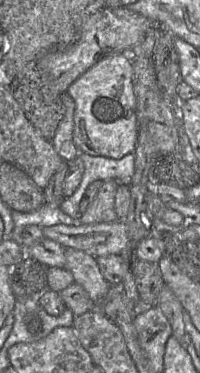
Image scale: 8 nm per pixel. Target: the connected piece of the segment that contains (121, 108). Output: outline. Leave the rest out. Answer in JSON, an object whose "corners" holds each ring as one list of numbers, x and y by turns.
{"corners":[[122,53,101,58,68,88,75,102,73,142,79,153,120,159,134,153,138,139,132,61]]}

